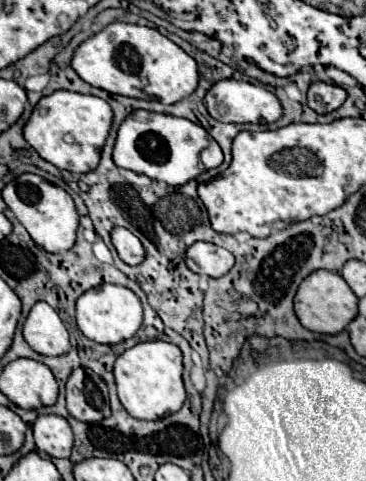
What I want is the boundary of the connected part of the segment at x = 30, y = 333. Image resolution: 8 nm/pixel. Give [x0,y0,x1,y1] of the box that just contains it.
[23,301,71,357]

